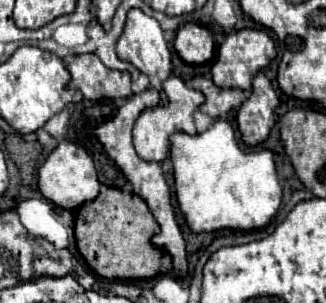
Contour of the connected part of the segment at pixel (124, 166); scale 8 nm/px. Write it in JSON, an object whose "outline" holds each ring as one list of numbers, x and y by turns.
{"outline":[[148,88,148,90,142,92,142,94,136,94,136,96,132,96,132,98,126,100,126,104,118,110,118,114,116,114,112,120,108,120,108,122,104,122,102,126,98,126,98,128,94,130,94,134,96,134,98,140,102,142,102,146,104,146,107,155,110,156,115,164,118,164,118,168,124,172,124,176,128,178,128,182,130,182,132,188,134,188,134,194,138,194,138,196,148,204,150,212,152,212,154,218,158,220,158,224,160,224,160,234,154,236,152,242,154,242,156,246,168,250,170,256,172,256,172,262,174,262,174,272,176,272,178,276,186,276,186,272,188,272,188,262,186,262,184,238,182,238,182,232,180,232,180,228,178,228,178,224,176,224,176,220,174,220,171,193,170,190,168,190,166,180,164,180,163,171,160,170,158,164,154,164,154,162,144,162,144,160,134,152,134,146,132,146,132,126,134,126,136,118,138,118,146,108,158,106,158,102,160,102,160,98,158,98,158,92,156,92,154,88]]}

